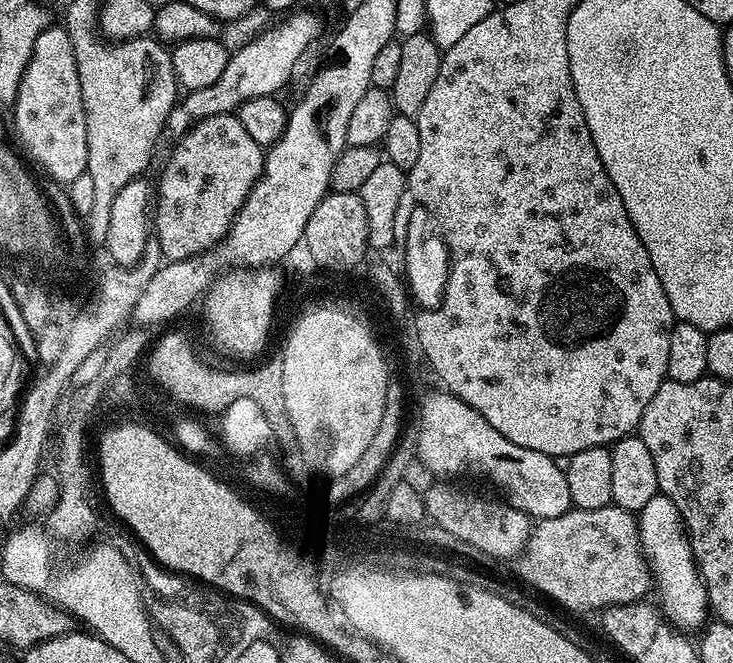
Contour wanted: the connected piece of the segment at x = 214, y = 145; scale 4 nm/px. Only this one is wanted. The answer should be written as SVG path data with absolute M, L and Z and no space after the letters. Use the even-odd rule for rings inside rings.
M236 114L207 116L206 119L193 124L175 144L176 149L164 164L160 188L158 184L158 191L154 196L154 236L169 261L198 256L209 248L215 248L228 235L234 218L240 213L240 207L248 201L252 185L260 181L266 155L262 145L254 142L250 134L246 134L246 126L242 126L240 117Z

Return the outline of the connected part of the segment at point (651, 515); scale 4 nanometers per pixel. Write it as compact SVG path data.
M657 494L642 506L638 514L640 546L651 572L659 611L675 629L703 629L710 616L708 592L700 579L700 569L692 557L692 544L684 527L678 506L670 498Z

